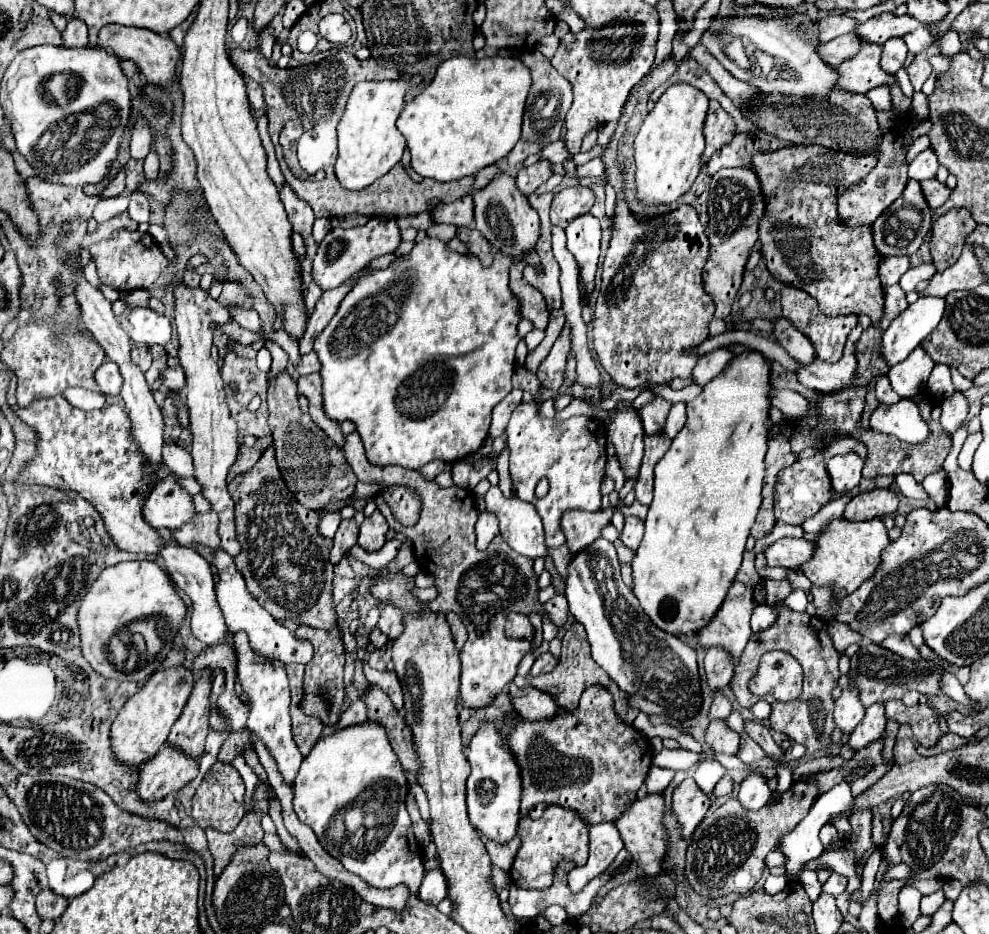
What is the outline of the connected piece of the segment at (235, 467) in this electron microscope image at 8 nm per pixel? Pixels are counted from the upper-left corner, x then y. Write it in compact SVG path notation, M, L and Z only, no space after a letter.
M263 437L263 439L257 439L255 445L247 447L247 445L239 445L239 455L237 455L237 461L231 465L229 473L227 473L227 481L233 481L237 475L249 471L257 459L261 457L261 453L267 449L267 445L273 441L273 437Z

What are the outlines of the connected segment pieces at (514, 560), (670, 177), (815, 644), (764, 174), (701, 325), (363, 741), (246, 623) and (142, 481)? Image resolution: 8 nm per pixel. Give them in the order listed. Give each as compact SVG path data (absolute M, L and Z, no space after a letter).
M351 433L345 441L345 459L355 471L359 481L381 483L383 489L389 485L413 485L417 493L421 493L423 511L419 523L415 527L403 527L391 515L389 505L381 495L375 497L379 511L385 515L387 523L395 531L403 531L413 541L413 551L419 567L435 577L437 597L427 603L433 613L457 613L469 631L469 641L461 647L461 703L467 709L483 709L493 703L493 699L503 691L507 683L513 681L517 673L517 665L521 657L529 651L531 643L521 639L505 637L505 617L509 611L525 613L531 611L545 613L553 619L557 627L567 623L568 602L564 595L558 595L558 603L546 602L544 605L537 599L537 575L533 573L533 559L513 553L503 537L495 537L487 551L479 551L475 547L475 497L473 493L461 487L443 489L435 481L425 479L419 471L403 469L403 467L375 467L369 465L361 439L357 433Z
M671 85L665 95L655 103L655 109L645 117L637 137L635 137L635 191L637 191L637 201L645 205L669 205L683 197L695 177L699 175L701 169L701 153L705 149L705 137L701 133L703 123L705 123L705 113L707 113L707 103L709 99L699 91L693 89L691 85Z
M779 607L779 619L773 627L767 631L755 633L751 641L747 643L745 651L739 657L739 663L735 665L735 675L729 683L731 691L735 693L741 707L751 707L757 703L757 697L751 697L747 683L749 677L753 677L753 669L757 669L759 659L763 653L771 649L783 649L791 653L803 667L803 693L791 703L779 703L771 699L771 729L787 735L795 743L805 745L807 757L821 757L823 751L827 751L827 757L841 757L841 759L853 759L855 753L847 749L845 745L835 745L831 741L831 733L835 729L833 723L833 697L831 691L837 687L837 679L841 677L837 669L837 651L833 647L831 635L827 633L827 623L815 617L809 617L807 613L797 613L789 607Z
M791 145L757 153L751 159L751 169L765 197L759 243L771 275L813 295L825 315L865 313L875 325L883 317L883 287L877 281L881 255L873 245L871 227L845 229L837 221L837 193L867 177L877 159L877 153L851 155L819 145Z
M669 57L651 75L645 75L637 93L625 105L621 123L603 155L609 183L617 191L617 209L613 239L603 263L603 281L593 315L593 343L603 369L623 387L667 383L675 377L689 377L689 369L693 369L697 357L689 355L685 349L699 345L709 337L709 321L715 311L713 301L709 301L709 295L701 285L701 269L709 255L709 241L697 211L683 205L673 213L649 221L637 221L623 199L623 173L617 169L615 147L633 113L633 105L639 97L645 97L665 83L675 69L677 63Z
M377 723L353 725L349 729L339 729L329 737L317 741L311 753L303 759L301 769L293 781L293 809L301 823L309 825L319 843L349 871L365 879L371 887L387 889L403 883L411 893L417 893L423 879L423 857L411 829L411 819L405 809L407 779L403 767L389 745L385 729Z
M189 545L189 549L193 549L195 553L199 553L215 571L219 577L219 583L215 585L217 591L217 599L219 599L219 607L223 611L225 623L229 625L229 629L233 633L237 631L245 631L249 635L249 641L253 645L253 649L257 649L257 653L263 653L263 657L269 659L277 659L281 663L303 663L307 665L313 657L313 647L309 645L309 641L301 641L297 639L289 629L285 629L281 623L277 623L267 611L265 607L261 607L255 597L247 591L245 581L241 577L241 573L235 567L233 557L229 557L229 553L225 553L221 547L219 549L211 549L205 545Z
M15 377L9 381L7 405L11 411L35 431L35 457L15 477L15 485L43 485L61 491L77 491L89 501L101 515L105 531L113 539L115 547L129 553L159 555L165 541L151 529L141 517L143 493L153 491L165 477L165 463L157 465L157 479L147 475L149 459L139 449L137 441L129 435L129 415L119 407L111 405L99 411L83 411L71 407L61 395L33 401L29 407L19 407L15 399Z

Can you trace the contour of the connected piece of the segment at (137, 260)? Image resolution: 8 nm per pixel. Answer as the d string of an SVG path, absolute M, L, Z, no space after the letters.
M127 229L117 231L111 239L89 245L89 255L97 267L97 275L99 275L101 283L111 285L119 291L151 287L155 283L155 279L161 275L161 271L169 265L167 257L161 253L157 243L147 233L127 231Z

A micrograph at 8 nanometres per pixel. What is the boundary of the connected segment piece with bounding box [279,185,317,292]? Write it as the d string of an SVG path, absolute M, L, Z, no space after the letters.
M285 185L281 189L281 201L285 205L287 211L287 219L293 227L295 233L299 233L305 241L306 254L305 259L301 263L302 289L305 292L312 281L312 262L317 252L317 243L311 235L311 227L313 227L313 209L309 209L309 205L305 205L305 201L301 201L291 189L289 185Z

